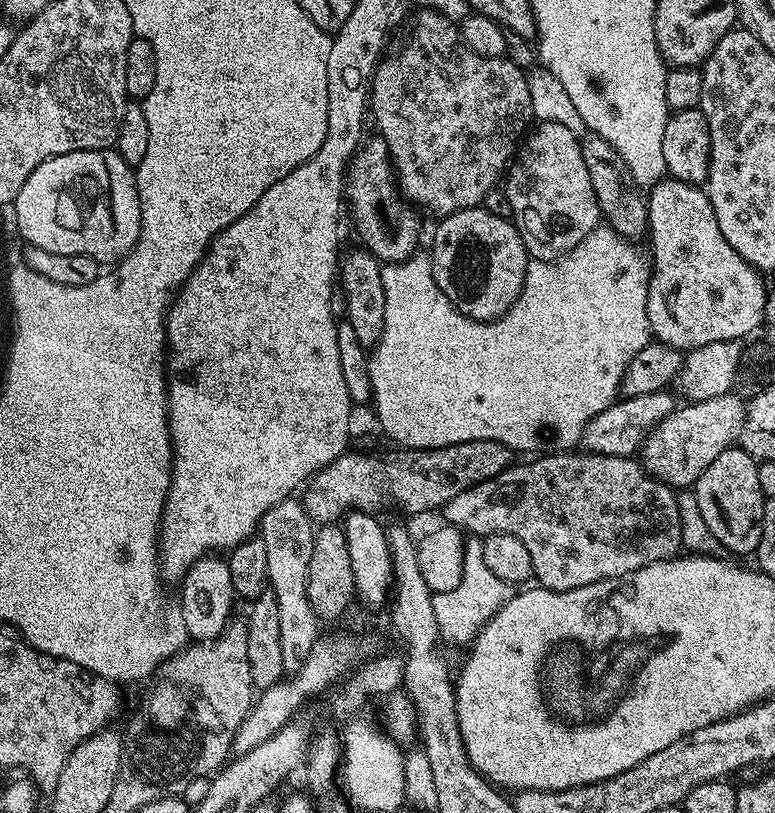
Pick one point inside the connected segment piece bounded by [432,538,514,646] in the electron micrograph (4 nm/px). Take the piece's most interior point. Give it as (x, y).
(462, 613)

